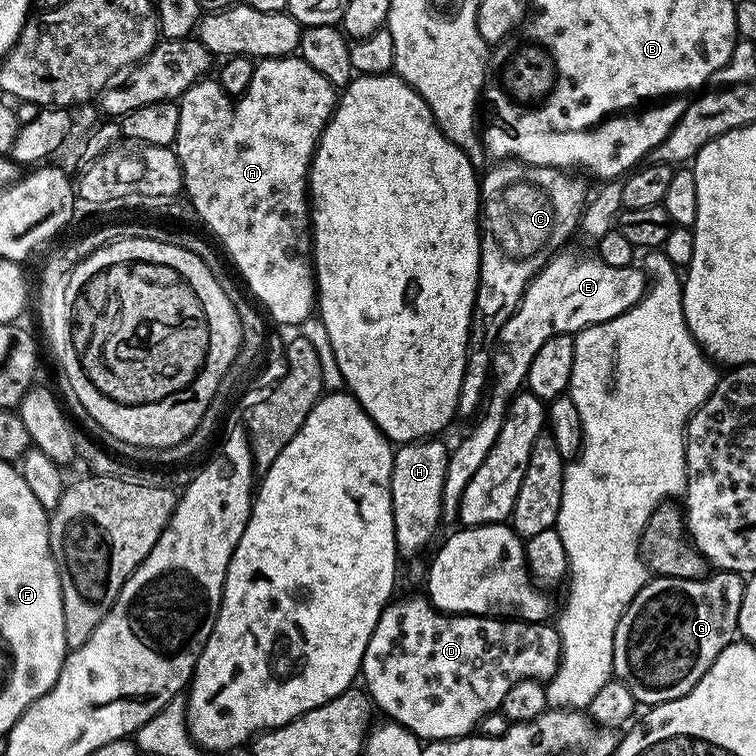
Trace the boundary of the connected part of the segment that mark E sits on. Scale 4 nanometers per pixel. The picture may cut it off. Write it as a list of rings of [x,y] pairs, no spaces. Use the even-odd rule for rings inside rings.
[[[561,250],[555,253],[545,263],[544,267],[540,269],[540,273],[524,288],[524,293],[514,314],[510,314],[508,321],[500,327],[500,333],[497,334],[494,347],[491,349],[490,394],[492,390],[492,397],[489,395],[483,401],[482,410],[477,411],[471,421],[472,429],[461,438],[460,445],[457,448],[453,447],[448,454],[446,478],[442,486],[442,516],[445,521],[457,519],[456,511],[462,498],[462,490],[466,490],[470,478],[474,478],[478,466],[482,466],[482,462],[486,462],[486,454],[490,454],[490,446],[494,446],[494,442],[498,438],[498,430],[502,430],[502,422],[508,404],[527,381],[530,362],[534,358],[534,354],[538,354],[542,342],[546,342],[546,338],[575,334],[584,328],[618,318],[623,312],[633,308],[644,296],[646,283],[644,284],[644,276],[636,269],[636,266],[615,268],[602,262],[595,255],[579,256],[576,252],[568,251]]]

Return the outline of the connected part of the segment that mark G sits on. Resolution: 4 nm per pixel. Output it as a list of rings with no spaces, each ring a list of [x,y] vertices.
[[[717,571],[702,580],[656,576],[649,579],[642,590],[638,590],[614,630],[612,663],[615,679],[630,686],[630,694],[634,694],[637,705],[665,704],[682,698],[700,681],[702,674],[710,670],[714,658],[718,658],[718,654],[722,654],[724,647],[733,643],[737,635],[736,623],[745,583],[745,577],[741,573]]]

